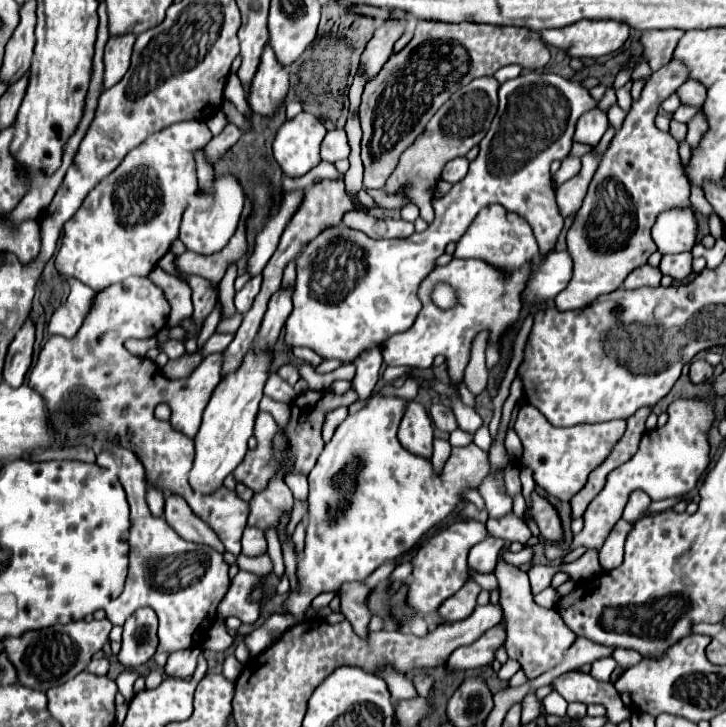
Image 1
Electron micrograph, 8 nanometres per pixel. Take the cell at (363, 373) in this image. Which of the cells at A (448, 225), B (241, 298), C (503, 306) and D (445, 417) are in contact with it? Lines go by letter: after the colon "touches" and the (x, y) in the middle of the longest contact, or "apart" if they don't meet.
A: touches (363, 350)
B: apart
C: touches (381, 355)
D: apart

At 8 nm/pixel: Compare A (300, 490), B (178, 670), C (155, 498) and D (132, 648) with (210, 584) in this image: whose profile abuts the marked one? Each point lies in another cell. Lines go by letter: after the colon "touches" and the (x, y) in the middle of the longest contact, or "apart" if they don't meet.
A: apart
B: touches (183, 648)
C: touches (148, 505)
D: touches (157, 622)

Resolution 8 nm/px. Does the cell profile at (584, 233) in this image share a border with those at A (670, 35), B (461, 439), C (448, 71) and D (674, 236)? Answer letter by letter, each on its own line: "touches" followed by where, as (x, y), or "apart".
A: touches (662, 66)
B: apart
C: apart
D: touches (656, 219)

